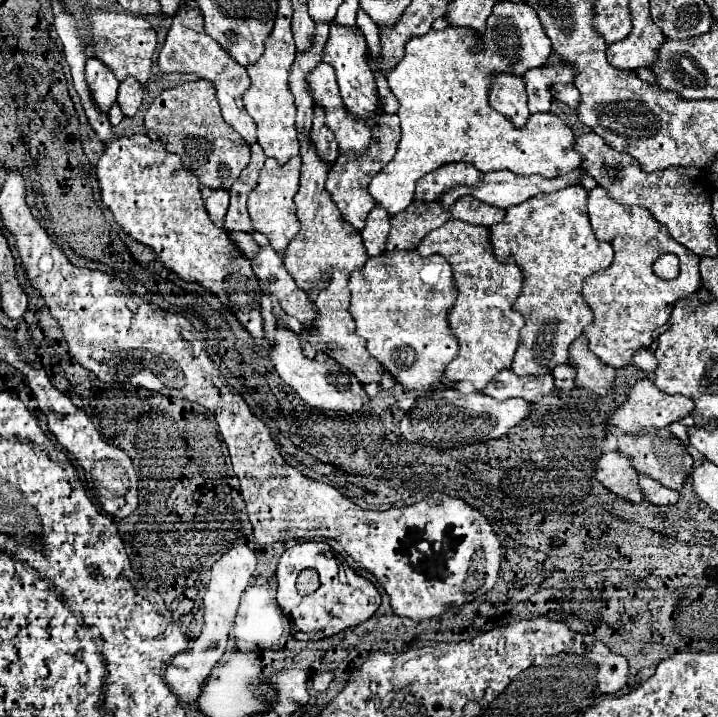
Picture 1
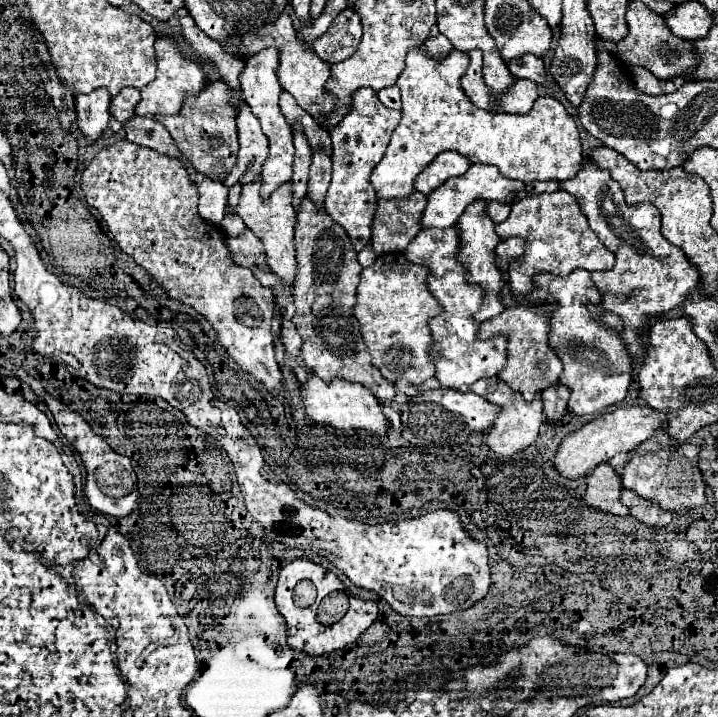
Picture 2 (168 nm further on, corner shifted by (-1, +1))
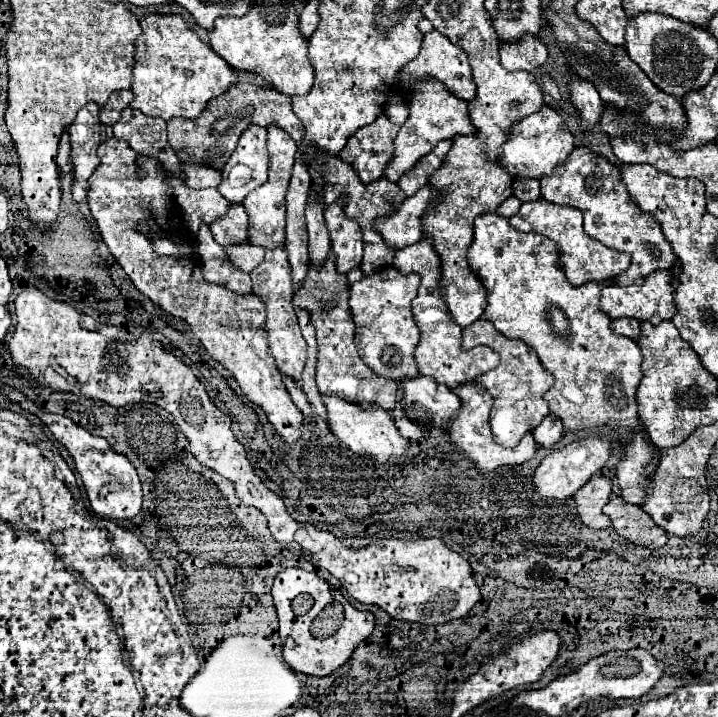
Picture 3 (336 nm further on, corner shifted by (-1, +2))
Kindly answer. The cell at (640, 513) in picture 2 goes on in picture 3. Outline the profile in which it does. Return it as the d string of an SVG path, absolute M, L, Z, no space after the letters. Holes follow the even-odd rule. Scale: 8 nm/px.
M613 497L605 505L605 515L611 517L611 527L631 543L659 549L667 541L667 531L661 529L649 517L649 513L637 505L623 501L623 497Z

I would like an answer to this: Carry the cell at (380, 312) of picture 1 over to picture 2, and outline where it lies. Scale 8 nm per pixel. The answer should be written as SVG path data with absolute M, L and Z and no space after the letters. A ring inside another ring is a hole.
M403 254L381 256L373 266L361 272L361 282L357 286L357 306L355 318L359 320L359 330L371 362L379 372L391 380L407 380L415 386L435 376L435 366L431 360L431 330L427 320L439 314L439 302L433 300L427 290L427 270L423 266L411 264Z

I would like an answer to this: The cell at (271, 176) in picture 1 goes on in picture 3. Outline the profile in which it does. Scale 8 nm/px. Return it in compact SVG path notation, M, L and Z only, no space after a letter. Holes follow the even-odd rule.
M285 245L267 247L263 263L257 269L253 269L253 273L251 273L251 281L253 281L253 293L259 295L267 305L265 327L269 331L269 351L273 351L273 357L275 357L279 371L289 375L291 379L299 381L301 373L303 373L305 359L307 359L307 343L301 335L301 329L299 329L299 323L297 323L297 313L291 305L291 299L293 299L291 271L293 269L291 269L291 263L287 259Z

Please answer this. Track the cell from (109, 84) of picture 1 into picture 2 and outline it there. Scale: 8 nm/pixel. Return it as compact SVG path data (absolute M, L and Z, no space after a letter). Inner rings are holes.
M97 88L91 94L75 96L77 124L89 144L93 144L109 126L109 102L109 92L103 88Z

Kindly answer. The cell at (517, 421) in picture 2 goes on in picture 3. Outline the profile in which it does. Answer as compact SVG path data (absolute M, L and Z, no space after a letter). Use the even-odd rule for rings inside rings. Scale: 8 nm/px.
M469 381L457 389L453 389L459 399L461 399L461 411L457 413L457 417L453 417L453 421L449 423L449 437L451 437L451 443L455 443L471 461L477 463L477 467L481 471L493 471L501 465L519 465L519 463L525 463L533 457L535 449L537 449L537 443L533 439L533 433L527 431L523 435L523 439L519 441L517 447L513 449L507 449L503 445L497 445L493 441L493 433L491 433L491 427L489 427L489 413L491 413L491 407L493 407L493 397L489 393L485 393L485 389L481 385L477 385L475 381Z

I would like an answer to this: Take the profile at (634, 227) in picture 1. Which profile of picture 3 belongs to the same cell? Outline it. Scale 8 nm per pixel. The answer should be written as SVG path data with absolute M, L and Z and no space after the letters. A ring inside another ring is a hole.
M575 147L575 151L561 163L549 177L541 177L541 197L557 205L573 205L583 213L585 233L595 237L607 247L631 255L629 269L621 271L607 283L629 285L635 277L649 275L657 269L671 269L675 265L675 253L665 241L659 221L653 215L643 211L629 199L629 193L621 181L617 181L617 167L603 157L593 155L585 147Z

